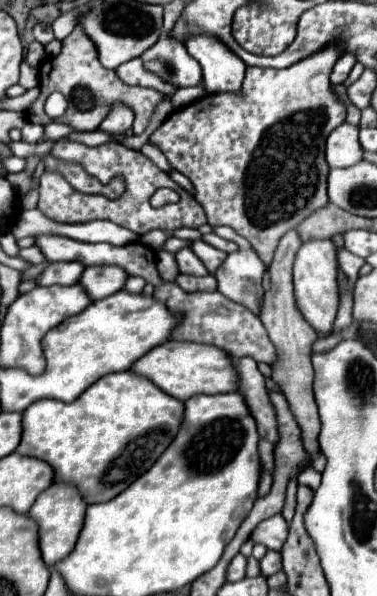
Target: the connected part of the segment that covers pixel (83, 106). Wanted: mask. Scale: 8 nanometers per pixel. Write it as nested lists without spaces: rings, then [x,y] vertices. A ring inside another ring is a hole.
[[[75,27],[73,33],[63,41],[61,53],[45,59],[43,65],[39,67],[39,89],[41,89],[41,97],[49,97],[49,93],[53,93],[53,91],[59,91],[67,97],[69,107],[67,107],[65,115],[59,117],[57,121],[73,127],[75,131],[95,131],[95,129],[99,129],[101,121],[107,117],[111,107],[117,101],[121,101],[124,104],[127,103],[127,106],[133,110],[135,115],[132,124],[133,133],[140,135],[149,124],[155,105],[163,99],[163,95],[159,91],[125,85],[115,75],[115,71],[105,69],[99,63],[95,45],[91,43],[91,39],[79,27]]]

